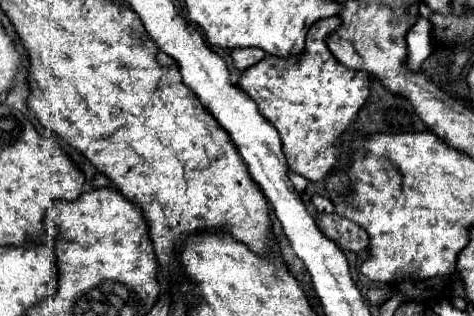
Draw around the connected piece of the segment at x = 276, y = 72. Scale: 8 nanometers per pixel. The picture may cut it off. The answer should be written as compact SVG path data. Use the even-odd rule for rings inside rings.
M324 18L318 20L306 36L306 48L300 56L296 58L276 58L276 56L266 56L264 60L260 60L258 64L254 64L252 68L248 68L244 72L244 76L240 78L240 88L258 104L260 114L278 130L280 140L282 140L282 150L288 162L288 168L294 170L296 174L308 178L308 180L322 180L326 178L332 168L338 164L340 158L340 138L342 134L350 128L350 124L358 118L360 108L366 104L368 96L370 96L370 84L372 84L372 76L366 72L356 72L350 70L346 66L342 66L332 52L328 50L328 36L340 26L340 18Z

